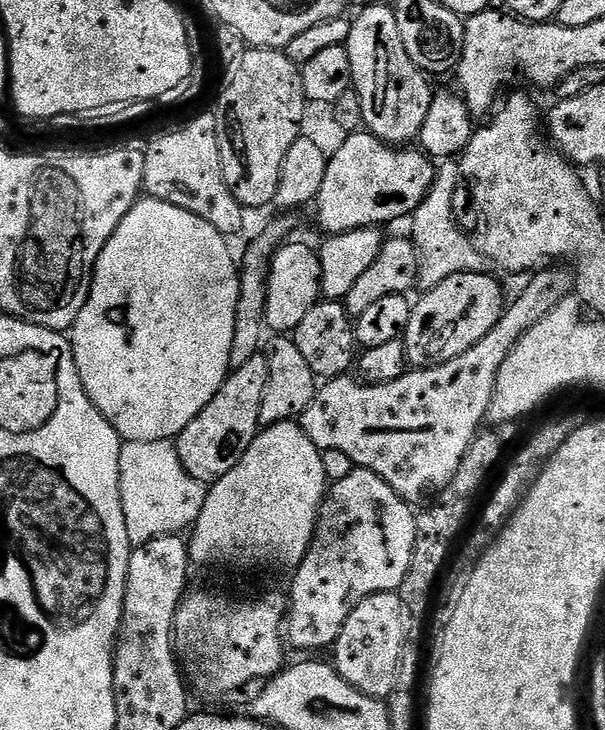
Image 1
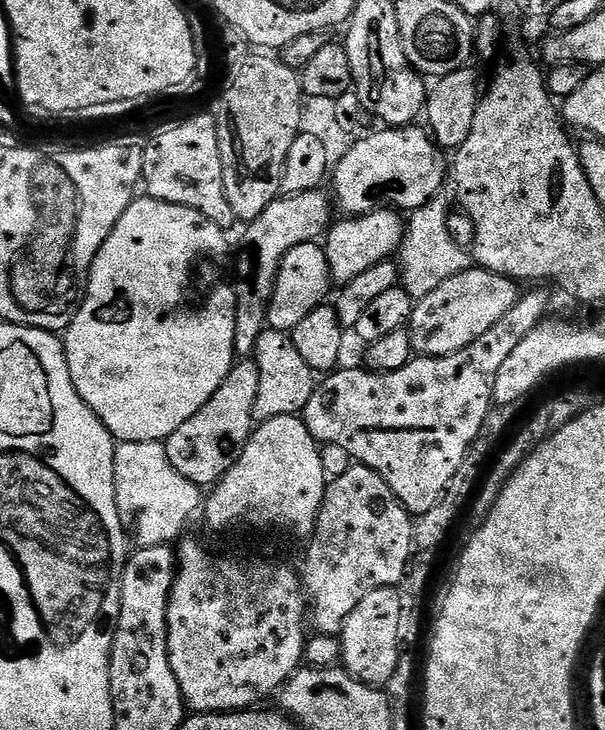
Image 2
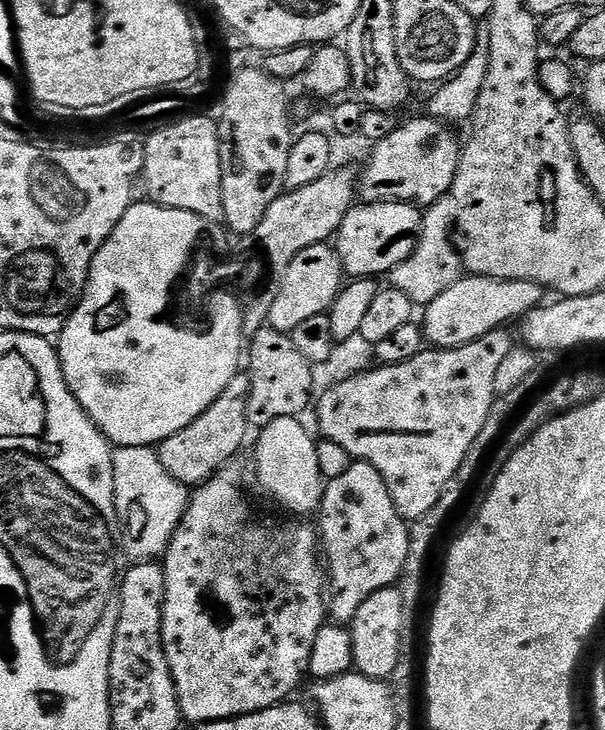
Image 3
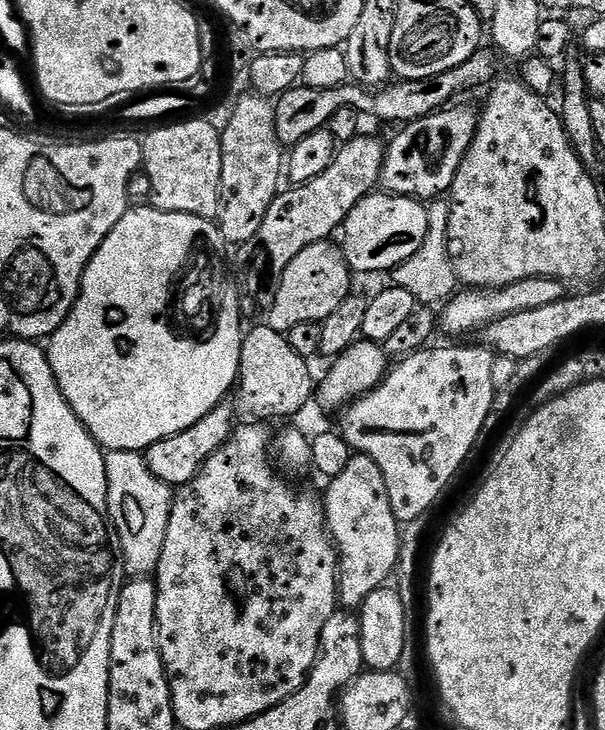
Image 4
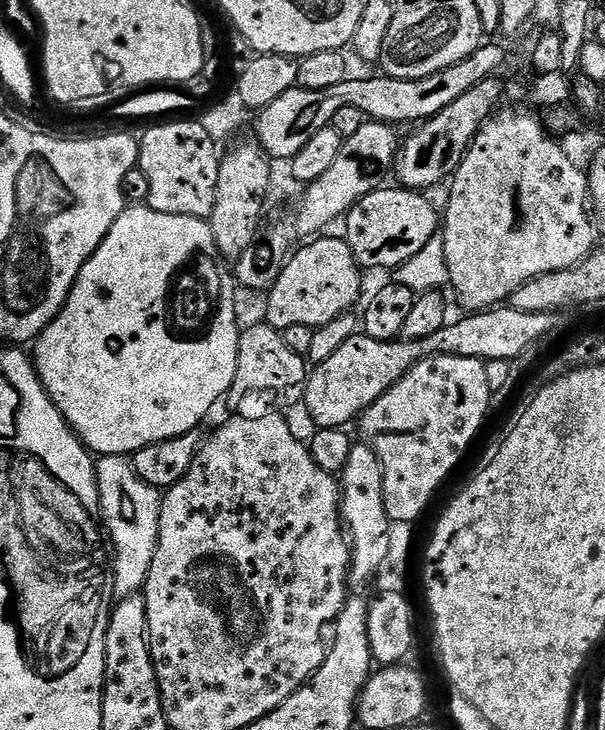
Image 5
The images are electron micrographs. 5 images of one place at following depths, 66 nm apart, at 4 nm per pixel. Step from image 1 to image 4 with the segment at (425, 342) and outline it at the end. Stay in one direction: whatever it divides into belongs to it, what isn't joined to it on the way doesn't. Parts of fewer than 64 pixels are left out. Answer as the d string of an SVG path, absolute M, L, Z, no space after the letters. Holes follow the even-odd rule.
M549 276L538 278L522 278L522 282L514 282L510 286L490 288L487 290L460 290L443 305L444 313L438 316L438 328L441 333L449 332L452 336L460 336L463 332L483 330L498 318L506 318L510 314L522 314L522 310L538 310L542 306L551 306L564 299L565 285Z

